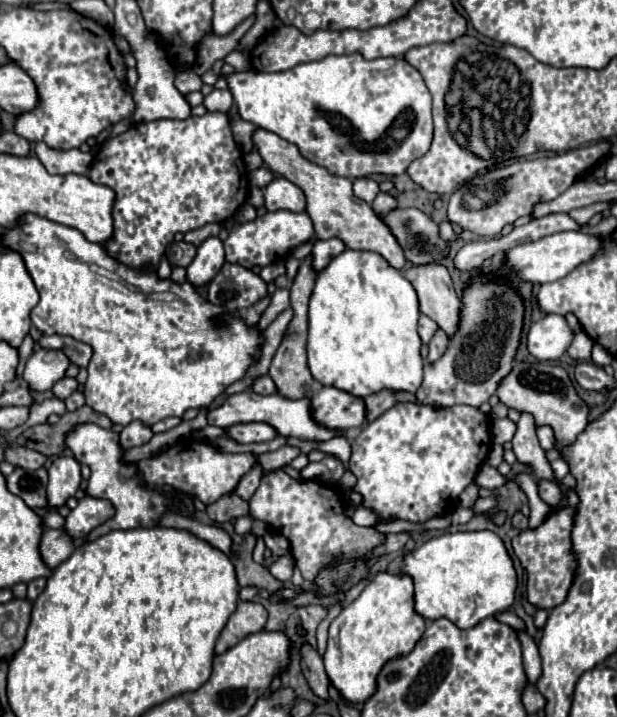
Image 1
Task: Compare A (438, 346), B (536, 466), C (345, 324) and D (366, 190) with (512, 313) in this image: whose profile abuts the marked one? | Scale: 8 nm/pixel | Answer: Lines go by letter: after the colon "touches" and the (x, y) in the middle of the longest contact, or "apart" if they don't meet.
A: touches (442, 355)
B: apart
C: touches (422, 378)
D: apart

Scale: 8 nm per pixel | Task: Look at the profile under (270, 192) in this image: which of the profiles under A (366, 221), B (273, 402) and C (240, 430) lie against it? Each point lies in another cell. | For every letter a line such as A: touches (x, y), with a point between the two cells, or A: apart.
A: touches (296, 186)
B: apart
C: apart

